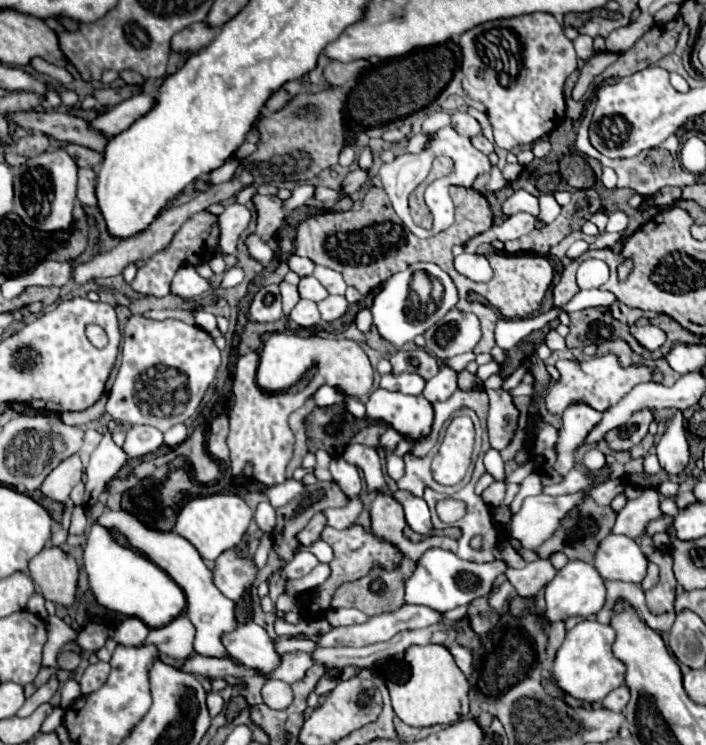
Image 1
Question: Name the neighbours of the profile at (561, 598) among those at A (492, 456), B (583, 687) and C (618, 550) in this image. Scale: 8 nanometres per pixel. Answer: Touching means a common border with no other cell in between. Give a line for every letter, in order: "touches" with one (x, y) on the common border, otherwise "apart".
A: apart
B: touches (585, 617)
C: touches (598, 572)

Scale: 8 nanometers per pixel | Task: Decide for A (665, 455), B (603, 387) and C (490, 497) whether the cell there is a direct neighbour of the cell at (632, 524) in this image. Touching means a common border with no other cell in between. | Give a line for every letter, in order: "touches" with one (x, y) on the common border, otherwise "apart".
A: apart
B: apart
C: apart

